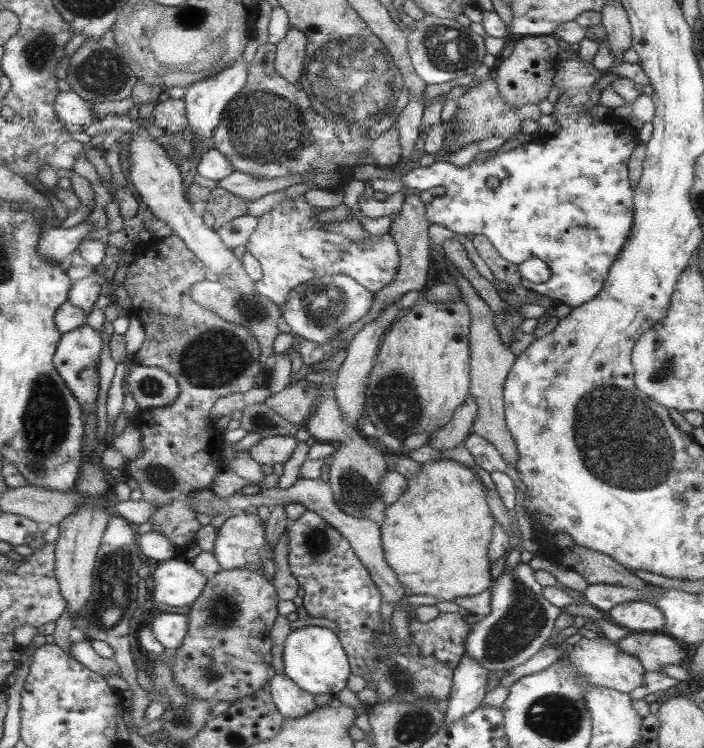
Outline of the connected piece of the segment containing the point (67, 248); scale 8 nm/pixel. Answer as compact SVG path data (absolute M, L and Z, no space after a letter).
M85 220L69 228L45 226L40 240L40 253L49 260L67 264L73 252L84 241L94 228Z

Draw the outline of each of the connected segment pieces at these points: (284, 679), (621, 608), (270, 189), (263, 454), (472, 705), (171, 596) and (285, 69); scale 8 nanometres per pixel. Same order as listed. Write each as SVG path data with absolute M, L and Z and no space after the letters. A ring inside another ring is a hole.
M273 675L267 680L271 700L285 718L301 718L316 708L313 695L301 690L287 675Z
M625 602L606 611L608 620L633 632L657 632L665 622L664 614L647 602Z
M233 171L228 177L217 182L217 186L229 193L249 202L257 200L266 194L271 194L287 187L303 183L303 175L288 175L283 178L261 178L255 180L248 174Z
M291 436L260 438L248 451L251 460L261 464L281 464L289 458L298 443Z
M462 654L460 665L453 672L452 690L447 696L444 726L463 718L480 706L485 696L488 672L481 669L471 656Z
M176 559L159 561L154 562L153 566L154 568L152 568L150 574L154 581L154 588L149 597L149 600L153 600L153 608L160 604L171 607L192 605L200 597L204 591L204 587L207 585L208 576L197 572L190 562L186 562L185 560L181 562Z
M292 26L285 33L281 43L275 44L275 68L289 83L295 85L301 78L305 44L307 40L302 32Z

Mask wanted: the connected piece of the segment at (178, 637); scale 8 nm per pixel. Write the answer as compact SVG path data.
M161 613L151 622L153 636L164 646L165 650L179 649L188 632L188 615Z

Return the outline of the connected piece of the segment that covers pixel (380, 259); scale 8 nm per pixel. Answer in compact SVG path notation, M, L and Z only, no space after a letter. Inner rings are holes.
M303 195L293 200L281 200L269 212L256 217L254 231L244 242L244 247L257 259L262 270L261 280L254 281L254 290L276 304L280 316L288 292L302 282L318 276L345 274L355 279L365 290L379 292L393 280L400 264L399 248L388 232L354 241L326 231L326 224L315 220L315 214L319 211L319 208L313 208L305 202Z

